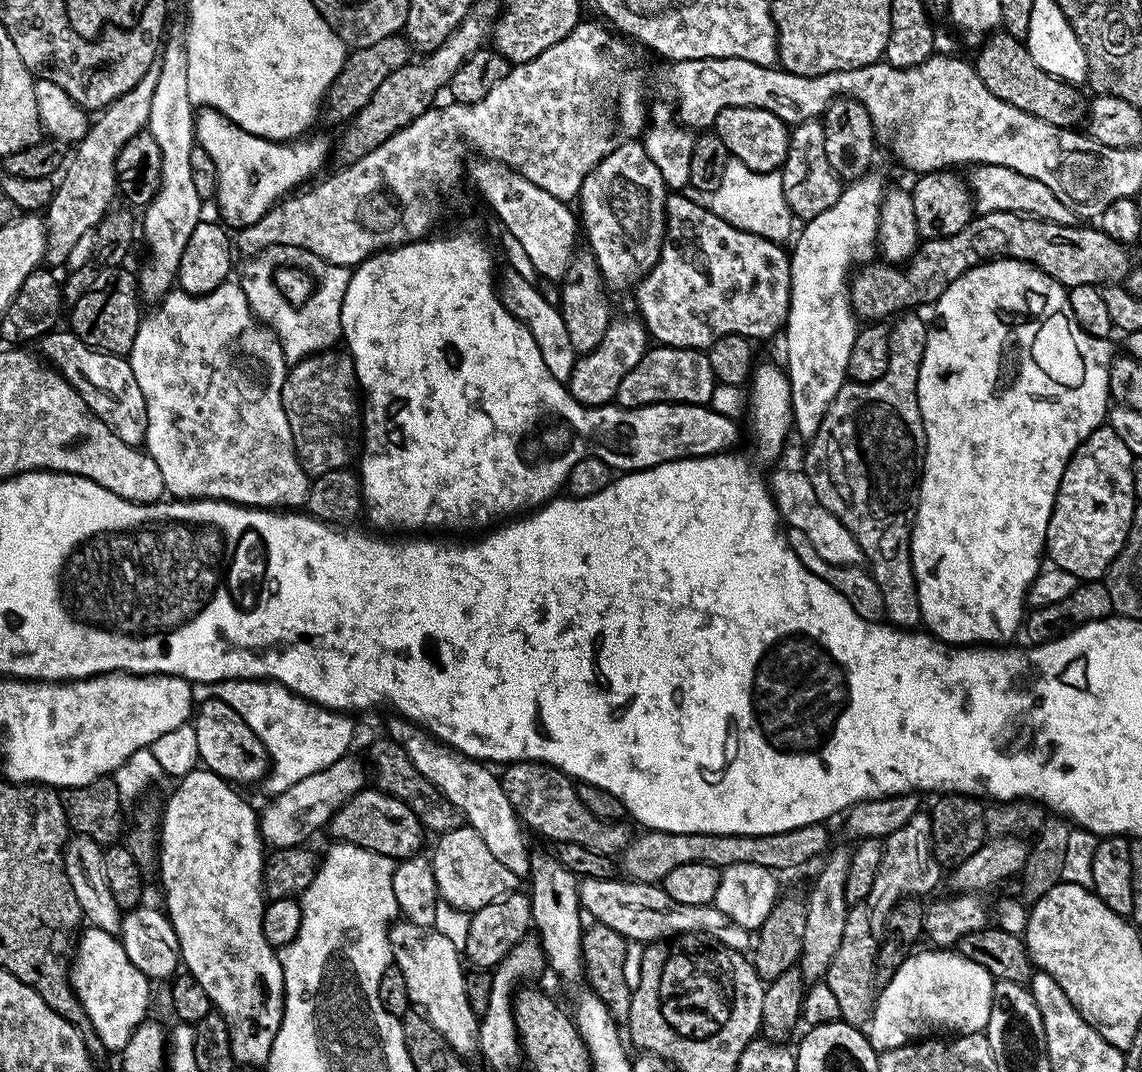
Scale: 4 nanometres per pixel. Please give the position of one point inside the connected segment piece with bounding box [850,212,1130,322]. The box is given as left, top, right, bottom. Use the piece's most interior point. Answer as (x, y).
(1074, 256)

